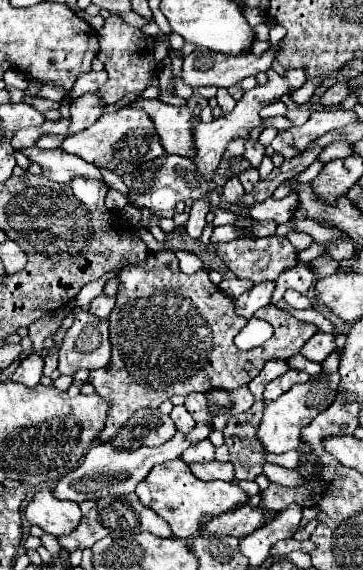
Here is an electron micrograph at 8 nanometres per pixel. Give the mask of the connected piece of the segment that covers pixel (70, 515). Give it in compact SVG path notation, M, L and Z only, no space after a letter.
M41 490L25 508L25 516L31 524L37 524L47 534L63 536L71 534L81 522L81 508L77 502L55 498L51 490Z

